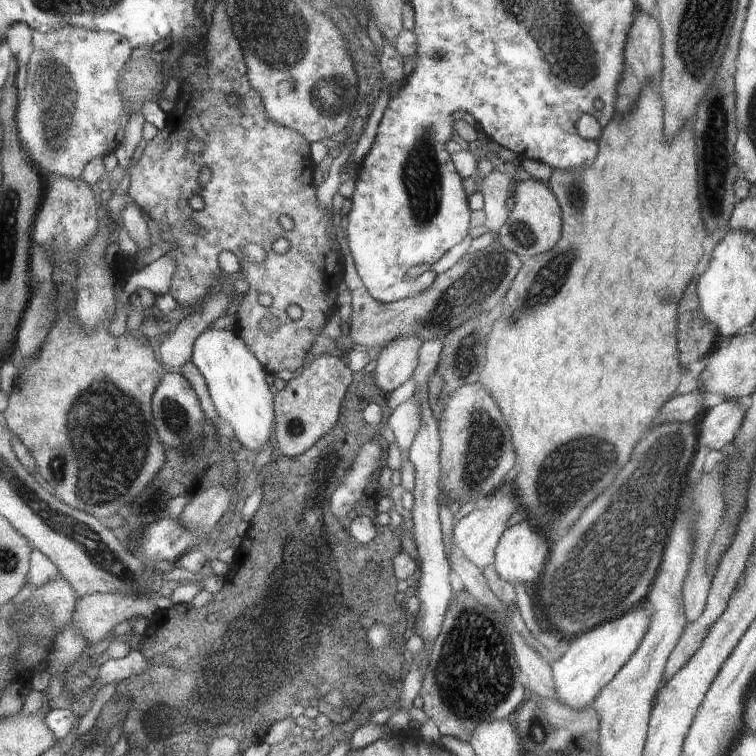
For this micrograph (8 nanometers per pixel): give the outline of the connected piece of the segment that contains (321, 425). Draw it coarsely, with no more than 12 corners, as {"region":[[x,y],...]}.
{"region":[[325,354],[274,396],[275,452],[305,453],[353,381]]}

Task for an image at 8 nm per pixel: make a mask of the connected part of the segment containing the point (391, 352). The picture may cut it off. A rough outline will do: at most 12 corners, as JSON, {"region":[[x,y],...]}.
{"region":[[402,335],[370,369],[380,396],[412,376],[419,338]]}

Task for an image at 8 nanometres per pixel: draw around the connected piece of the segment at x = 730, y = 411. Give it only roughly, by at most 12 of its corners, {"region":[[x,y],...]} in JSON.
{"region":[[733,399],[707,409],[697,444],[712,450],[734,440],[744,415]]}

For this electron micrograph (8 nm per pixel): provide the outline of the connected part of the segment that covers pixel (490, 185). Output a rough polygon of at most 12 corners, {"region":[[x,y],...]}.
{"region":[[492,170],[480,184],[484,227],[498,232],[508,218],[513,181]]}

